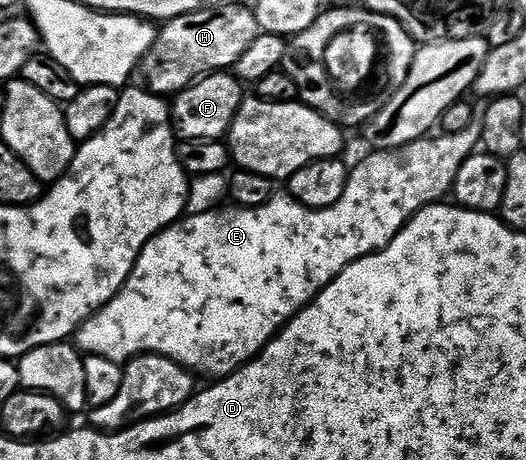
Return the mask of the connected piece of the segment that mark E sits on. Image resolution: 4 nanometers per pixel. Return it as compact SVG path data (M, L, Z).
M473 125L470 128L462 128L462 132L441 133L439 137L425 136L416 142L401 146L398 152L372 152L369 158L362 159L357 166L353 165L349 169L346 192L342 192L342 200L338 200L338 204L334 204L330 208L311 210L309 206L304 206L297 198L293 198L291 194L276 192L273 193L269 202L258 208L228 204L221 209L211 210L205 214L188 214L181 218L177 225L168 227L167 230L156 234L147 242L121 290L76 329L75 345L85 355L102 356L106 360L121 364L127 364L131 358L137 358L139 354L161 354L174 360L180 366L185 366L192 371L193 375L205 374L208 380L227 378L235 370L245 366L253 358L257 358L266 348L266 344L272 341L272 337L279 334L280 329L298 311L305 310L309 304L315 302L317 296L350 264L354 264L359 258L365 258L368 254L375 254L377 250L386 249L394 240L394 236L398 236L398 232L411 220L412 215L424 209L425 206L439 203L451 195L452 185L458 176L458 168L462 168L462 164L480 146L480 132Z

